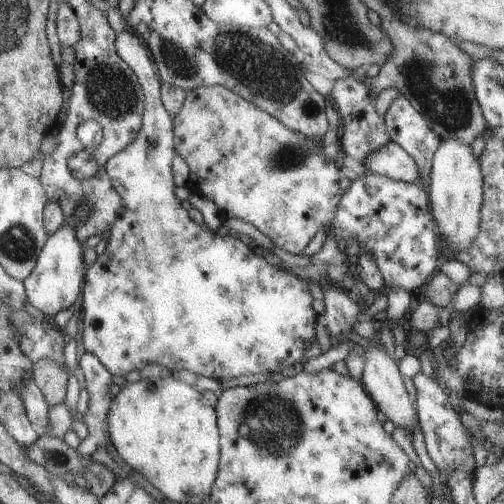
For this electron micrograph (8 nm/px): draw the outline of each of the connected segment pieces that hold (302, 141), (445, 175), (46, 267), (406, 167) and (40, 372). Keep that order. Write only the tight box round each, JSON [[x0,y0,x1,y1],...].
[[173,85,346,254],[427,139,484,253],[24,223,86,319],[363,140,422,185],[33,357,69,406]]

